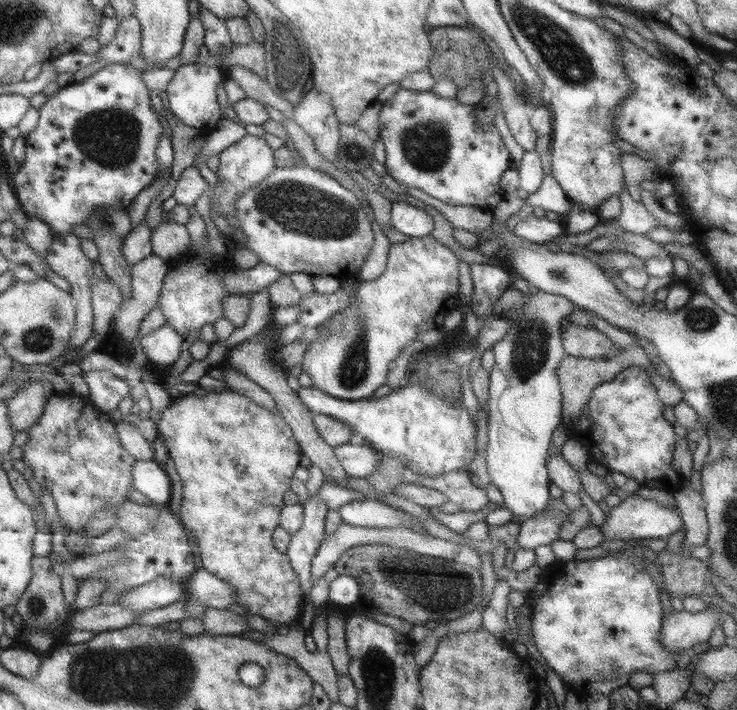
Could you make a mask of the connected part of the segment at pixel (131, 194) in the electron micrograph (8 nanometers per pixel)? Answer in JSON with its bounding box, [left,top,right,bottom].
[11,63,162,234]

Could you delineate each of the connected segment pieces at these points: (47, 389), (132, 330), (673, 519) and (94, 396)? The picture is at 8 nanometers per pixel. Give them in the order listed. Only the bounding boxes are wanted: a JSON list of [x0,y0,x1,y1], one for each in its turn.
[[7,379,57,434],[115,254,170,344],[599,494,683,540],[83,369,130,411]]

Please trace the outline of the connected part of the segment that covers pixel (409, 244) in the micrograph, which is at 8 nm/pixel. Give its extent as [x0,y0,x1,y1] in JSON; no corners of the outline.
[301,235,460,401]

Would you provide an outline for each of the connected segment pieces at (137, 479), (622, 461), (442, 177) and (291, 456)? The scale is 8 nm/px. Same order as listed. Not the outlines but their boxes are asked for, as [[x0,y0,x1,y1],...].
[[132,460,172,506],[567,366,684,492],[378,87,512,209],[158,392,307,632]]

